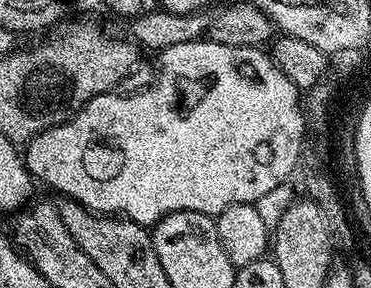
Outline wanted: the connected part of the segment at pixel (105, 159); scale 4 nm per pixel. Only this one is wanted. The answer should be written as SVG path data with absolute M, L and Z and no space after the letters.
M197 41L170 45L155 56L156 68L152 71L152 80L144 87L143 70L137 69L121 81L113 91L94 97L81 111L76 112L65 123L58 124L35 135L23 148L24 164L32 174L33 180L45 183L61 196L73 199L86 209L95 211L97 215L119 215L132 219L143 227L151 228L163 215L174 211L197 211L203 215L217 216L230 205L254 203L270 189L283 187L289 182L288 174L297 170L300 163L300 150L305 139L305 112L302 110L302 95L295 85L282 73L282 69L274 62L267 50L258 47L235 47L234 45L218 45L211 41Z

